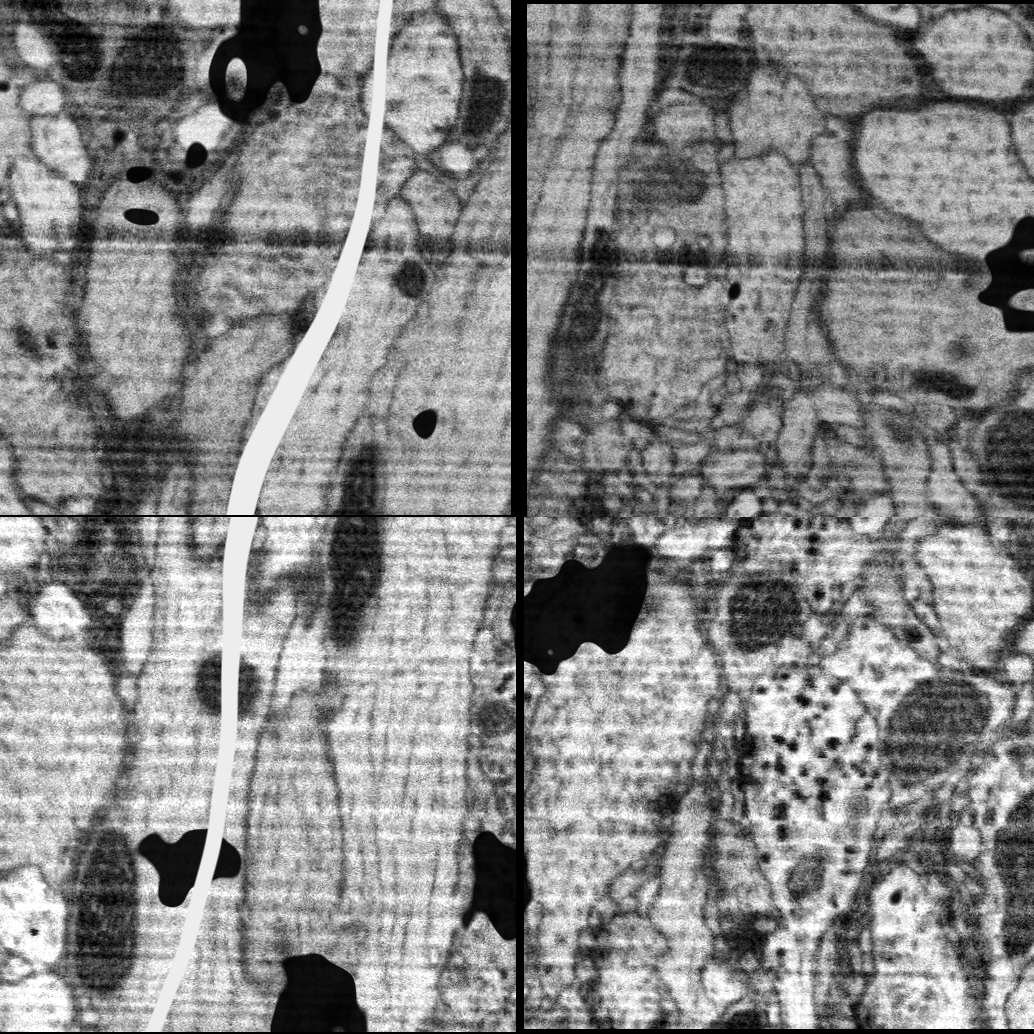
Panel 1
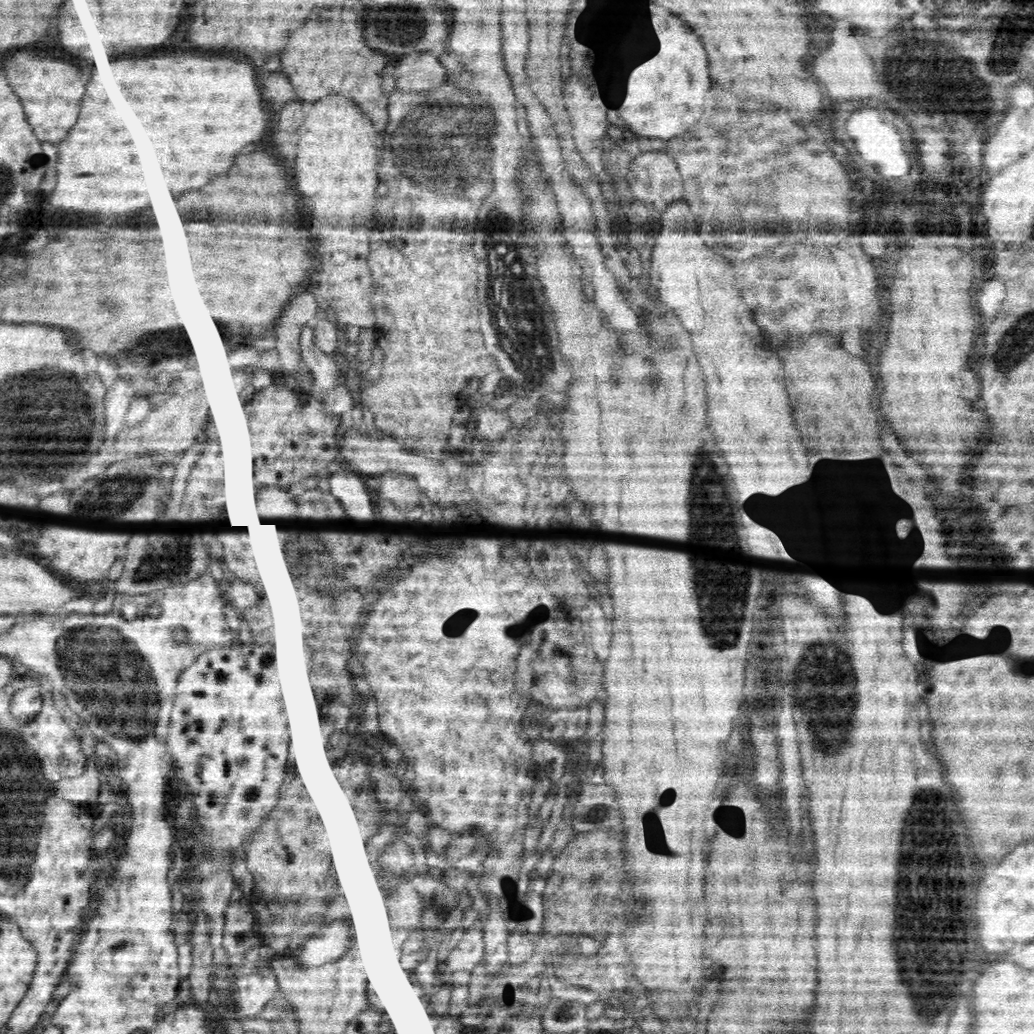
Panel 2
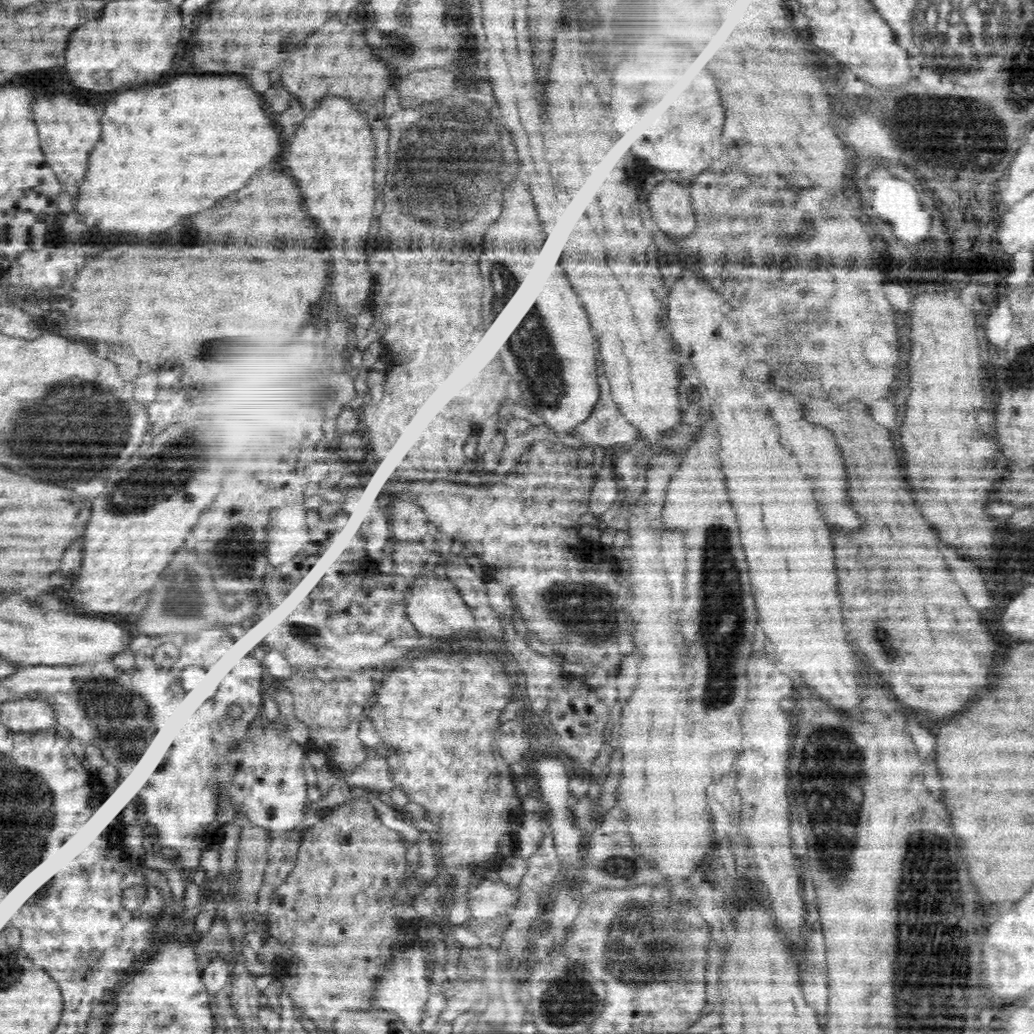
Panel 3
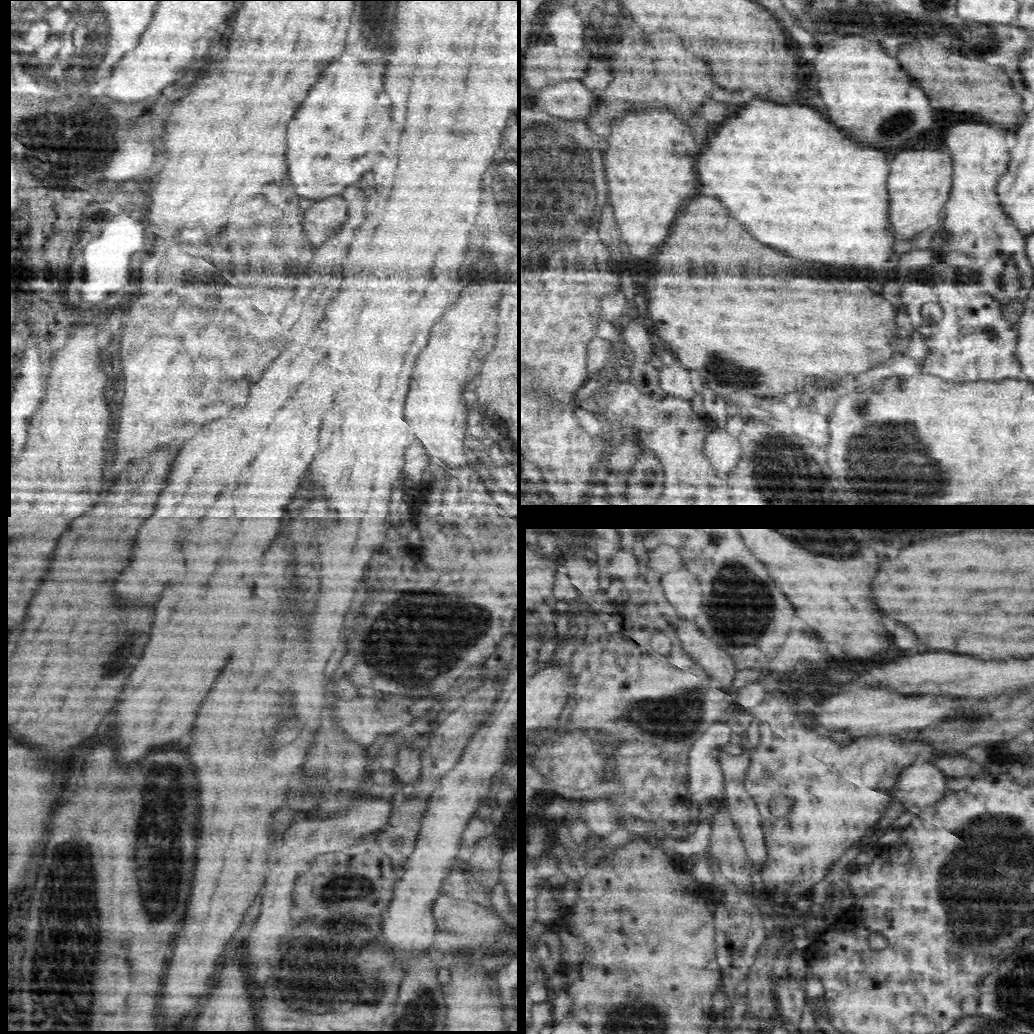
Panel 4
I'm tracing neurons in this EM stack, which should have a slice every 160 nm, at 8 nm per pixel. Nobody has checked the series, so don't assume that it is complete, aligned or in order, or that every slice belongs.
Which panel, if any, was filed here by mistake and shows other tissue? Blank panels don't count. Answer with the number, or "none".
none

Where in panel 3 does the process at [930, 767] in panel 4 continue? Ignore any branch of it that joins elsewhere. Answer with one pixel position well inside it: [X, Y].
[21, 714]

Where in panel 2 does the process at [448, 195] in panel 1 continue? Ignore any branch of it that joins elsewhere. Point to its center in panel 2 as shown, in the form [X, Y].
[653, 180]

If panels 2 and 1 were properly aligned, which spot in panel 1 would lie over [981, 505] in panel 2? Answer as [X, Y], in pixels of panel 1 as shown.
[59, 499]

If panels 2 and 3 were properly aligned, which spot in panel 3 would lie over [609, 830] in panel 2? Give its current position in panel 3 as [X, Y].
[612, 875]

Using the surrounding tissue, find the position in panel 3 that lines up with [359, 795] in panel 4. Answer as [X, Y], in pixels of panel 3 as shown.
[643, 779]

